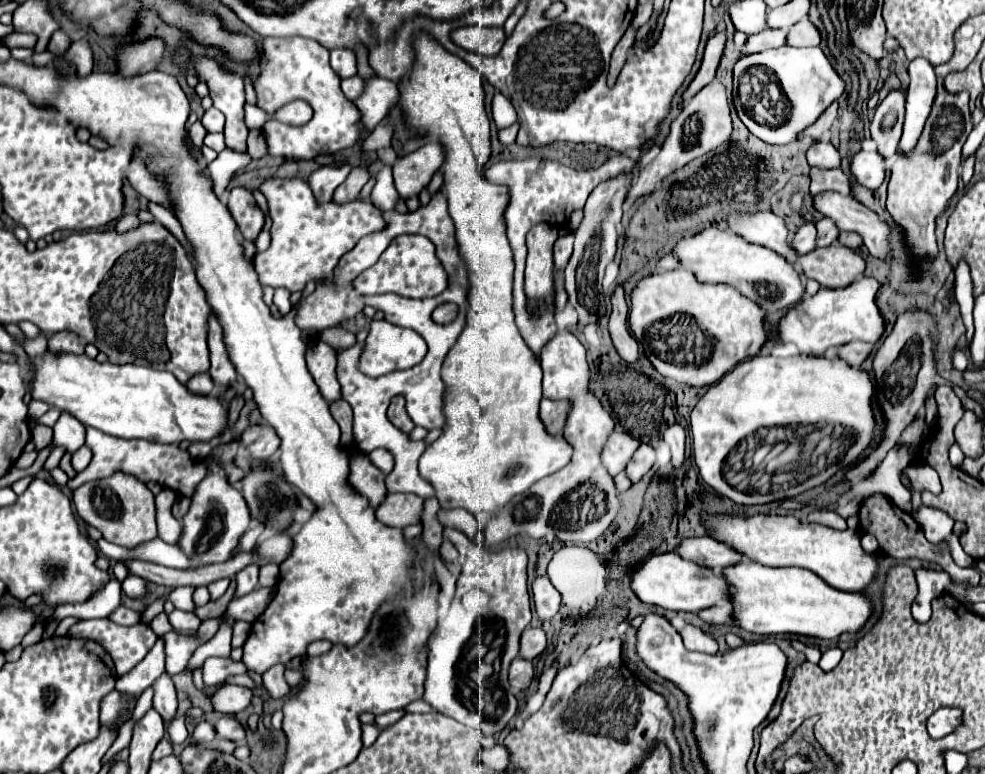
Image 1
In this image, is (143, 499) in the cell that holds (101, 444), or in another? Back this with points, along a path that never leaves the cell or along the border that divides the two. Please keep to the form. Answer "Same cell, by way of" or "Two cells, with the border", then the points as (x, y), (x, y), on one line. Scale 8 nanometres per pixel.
Two cells, with the border (70, 493), (89, 481), (102, 480), (102, 478), (110, 477), (116, 472), (128, 473), (128, 476), (135, 476), (144, 484), (147, 484)

